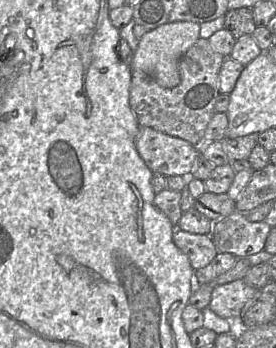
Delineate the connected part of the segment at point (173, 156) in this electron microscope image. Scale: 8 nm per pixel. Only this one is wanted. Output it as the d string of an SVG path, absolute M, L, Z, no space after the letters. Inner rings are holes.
M139 127L135 146L149 169L165 176L191 177L199 155L188 141L149 127Z

